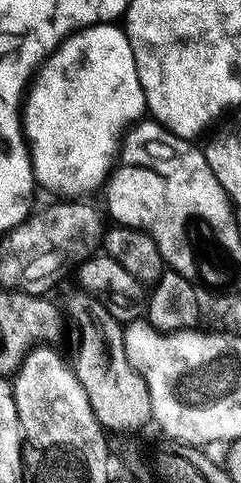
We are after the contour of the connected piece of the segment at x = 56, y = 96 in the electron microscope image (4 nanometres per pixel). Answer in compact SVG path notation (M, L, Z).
M100 24L76 30L43 60L21 103L23 136L31 153L36 183L51 194L59 194L55 196L87 196L90 190L98 191L116 165L125 131L144 117L146 108L126 29L119 24Z

